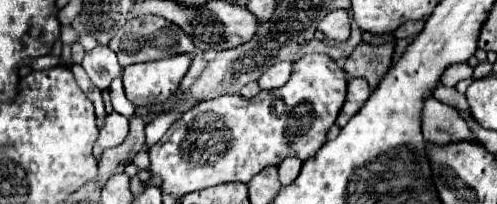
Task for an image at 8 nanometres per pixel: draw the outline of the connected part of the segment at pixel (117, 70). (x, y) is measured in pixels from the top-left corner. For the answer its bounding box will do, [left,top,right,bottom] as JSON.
[81,46,121,92]

